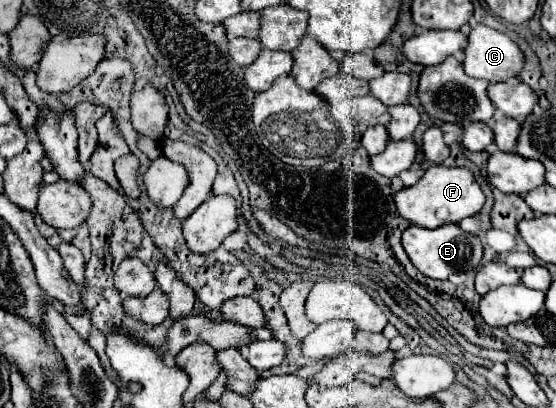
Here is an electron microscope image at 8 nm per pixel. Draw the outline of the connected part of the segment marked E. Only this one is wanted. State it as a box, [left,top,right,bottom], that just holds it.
[403,224,483,280]

